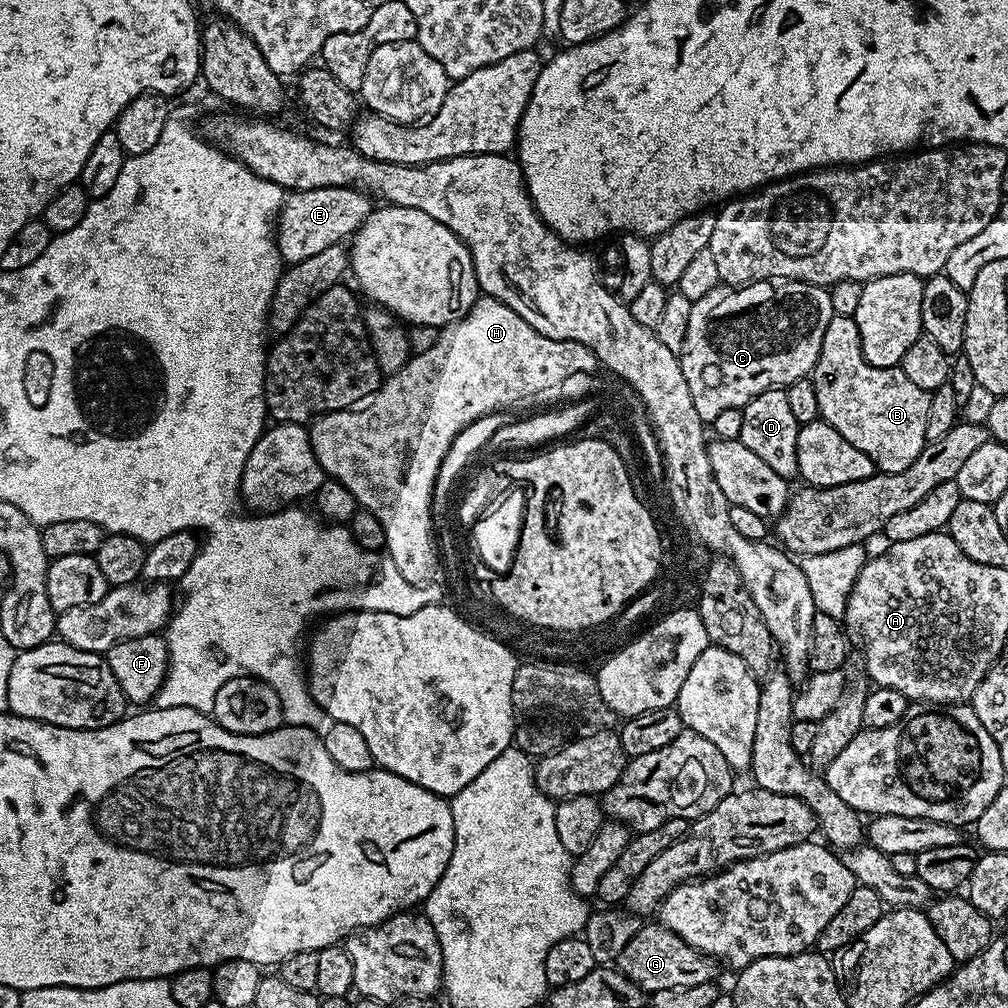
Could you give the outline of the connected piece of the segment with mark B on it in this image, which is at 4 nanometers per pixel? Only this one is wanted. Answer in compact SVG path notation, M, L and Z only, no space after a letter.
M833 316L830 326L826 326L822 350L810 379L814 394L818 394L819 419L834 426L850 446L858 446L879 471L906 470L922 454L928 443L926 418L931 395L922 386L914 386L900 367L879 368L866 362L853 317Z

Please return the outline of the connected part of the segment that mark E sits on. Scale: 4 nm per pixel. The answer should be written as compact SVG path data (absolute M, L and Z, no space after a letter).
M322 186L301 192L289 191L280 208L280 215L274 221L274 235L281 261L285 265L306 262L306 258L326 250L326 246L347 241L355 236L373 207L373 197L358 188Z

